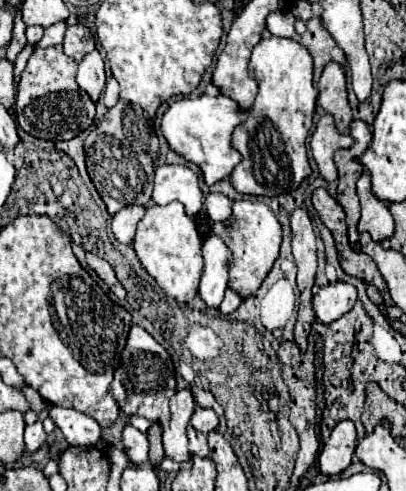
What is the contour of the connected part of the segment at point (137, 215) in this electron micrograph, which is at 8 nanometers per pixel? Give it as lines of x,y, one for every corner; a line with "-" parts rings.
129,205
121,209
117,215
113,215
111,231
119,243
133,243
135,239
135,227
143,219
145,207
141,205

